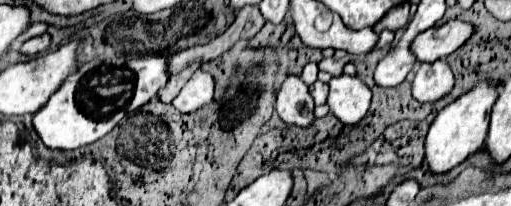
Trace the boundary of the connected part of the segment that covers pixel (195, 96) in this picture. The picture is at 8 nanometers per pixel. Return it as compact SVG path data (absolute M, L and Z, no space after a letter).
M197 70L171 104L185 114L209 104L211 100L213 100L213 78L207 72Z

